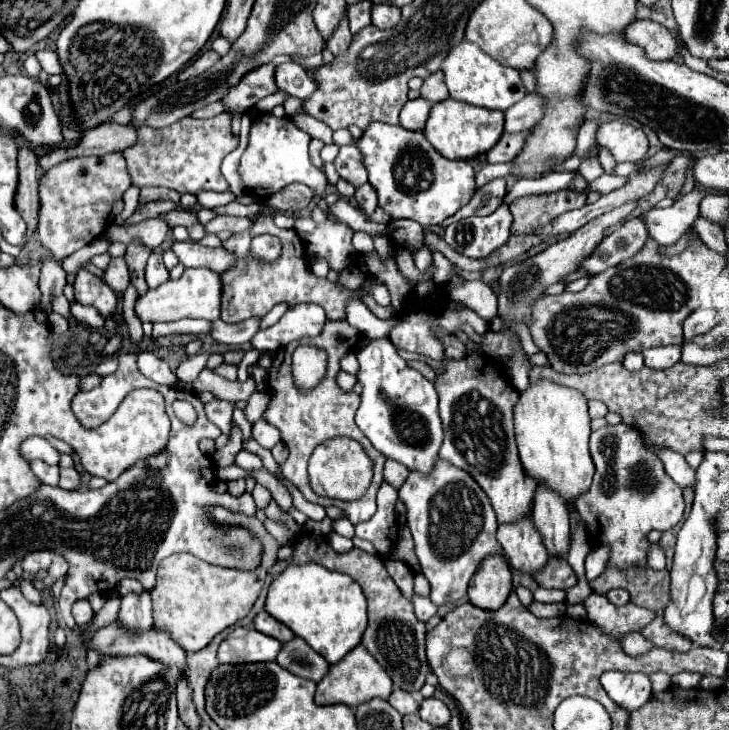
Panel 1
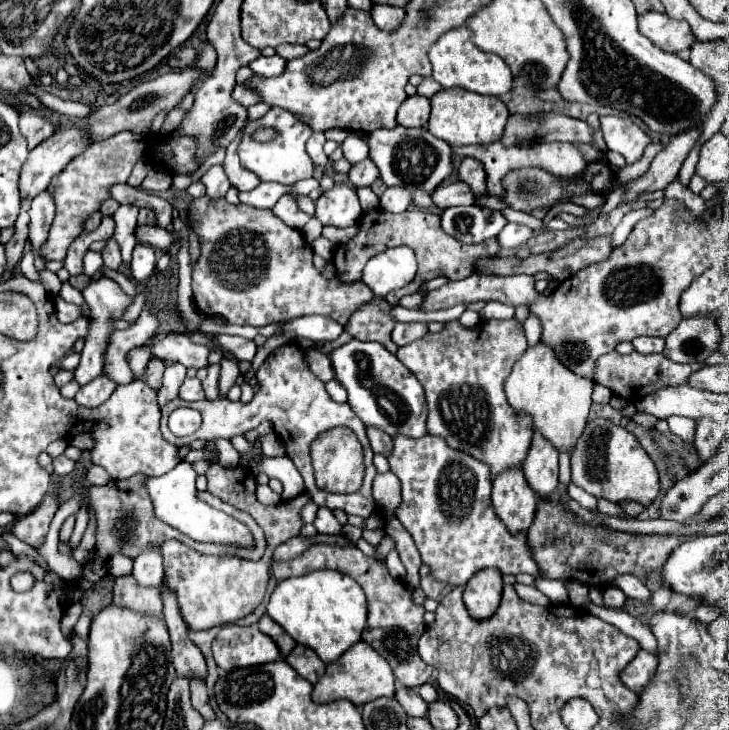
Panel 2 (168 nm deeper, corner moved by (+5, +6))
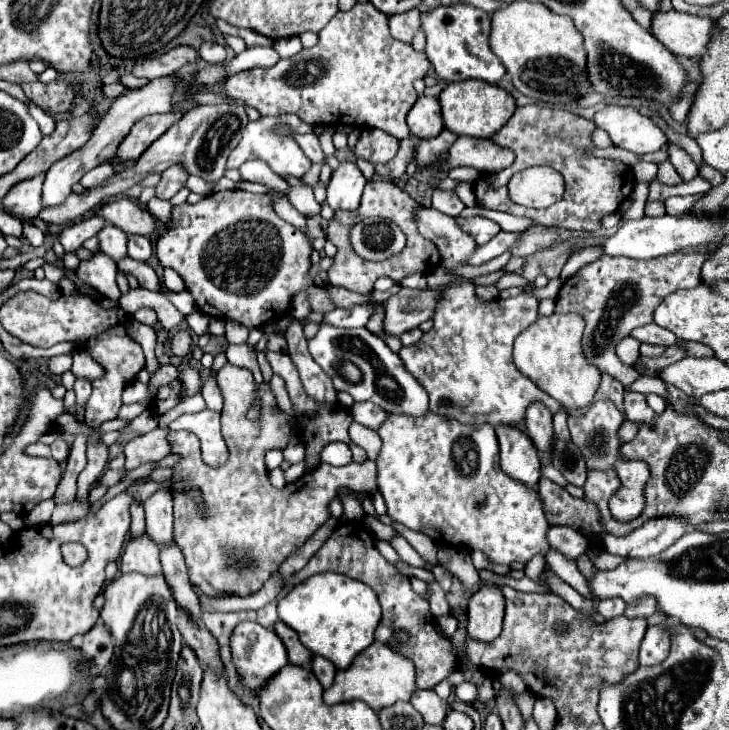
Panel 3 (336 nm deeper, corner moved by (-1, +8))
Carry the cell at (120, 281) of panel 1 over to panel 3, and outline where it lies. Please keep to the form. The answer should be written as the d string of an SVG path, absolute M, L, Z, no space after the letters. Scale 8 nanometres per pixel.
M106 225L100 233L98 233L98 241L100 241L100 249L112 257L114 261L126 257L126 235L124 231L120 231L118 227Z

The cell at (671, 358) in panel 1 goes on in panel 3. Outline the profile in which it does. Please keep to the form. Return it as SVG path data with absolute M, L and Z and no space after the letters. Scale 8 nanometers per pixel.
M650 323L650 325L644 325L640 329L634 329L632 331L632 337L642 341L642 343L650 343L650 345L664 345L664 347L670 347L676 343L676 337L672 335L672 331L668 329L662 329L658 327L656 323Z

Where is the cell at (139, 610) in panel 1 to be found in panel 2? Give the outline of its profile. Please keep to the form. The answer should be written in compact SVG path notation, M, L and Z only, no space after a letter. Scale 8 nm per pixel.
M160 547L148 549L142 555L134 559L134 579L138 585L154 585L160 587L164 579L164 569L162 569L162 557L160 557Z

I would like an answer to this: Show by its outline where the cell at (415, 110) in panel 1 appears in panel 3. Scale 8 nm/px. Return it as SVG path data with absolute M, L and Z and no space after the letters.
M418 97L408 113L408 127L420 139L432 139L444 129L440 101L436 97Z

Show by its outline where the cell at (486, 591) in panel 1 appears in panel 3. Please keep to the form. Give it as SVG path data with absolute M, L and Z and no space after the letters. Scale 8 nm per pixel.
M480 587L468 603L468 637L490 643L502 631L504 597L498 587Z

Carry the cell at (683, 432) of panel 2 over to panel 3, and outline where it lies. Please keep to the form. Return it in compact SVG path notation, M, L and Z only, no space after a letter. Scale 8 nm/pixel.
M642 375L640 379L636 379L634 383L630 383L628 387L624 387L626 391L636 391L636 393L658 393L660 397L664 397L668 401L668 393L666 393L666 383L660 377L648 377Z

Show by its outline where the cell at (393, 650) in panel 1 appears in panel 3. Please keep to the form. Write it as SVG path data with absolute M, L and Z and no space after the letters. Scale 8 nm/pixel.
M352 521L342 523L326 539L326 543L310 557L306 567L300 573L296 573L294 577L298 581L306 581L308 577L318 575L322 571L332 571L370 585L382 605L382 621L376 629L376 641L388 645L402 657L412 659L416 665L418 689L432 689L444 677L448 677L452 671L456 671L454 647L452 647L450 639L442 637L436 631L434 617L430 613L428 603L418 593L412 591L408 577L398 573L398 569L380 555L380 551L374 547L376 537L364 527L366 527L364 523L352 523Z

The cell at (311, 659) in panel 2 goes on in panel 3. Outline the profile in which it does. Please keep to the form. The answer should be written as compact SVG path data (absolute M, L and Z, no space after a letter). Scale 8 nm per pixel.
M314 657L312 659L312 671L314 671L314 675L318 677L318 681L322 683L322 687L324 689L328 689L332 683L334 683L334 675L336 675L336 667L328 661L328 659L324 659L324 657Z

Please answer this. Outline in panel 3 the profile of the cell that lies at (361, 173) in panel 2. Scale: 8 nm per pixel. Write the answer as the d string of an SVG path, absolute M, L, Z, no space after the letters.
M372 129L372 131L362 131L354 147L354 153L356 157L364 157L376 165L376 163L388 163L398 153L398 147L400 147L398 139L394 139L386 131Z

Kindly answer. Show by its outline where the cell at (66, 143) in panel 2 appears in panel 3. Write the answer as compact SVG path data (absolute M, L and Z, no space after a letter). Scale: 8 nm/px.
M34 177L14 185L8 191L8 195L2 199L4 211L8 211L16 219L36 217L42 209L42 203L40 203L42 183L44 183L44 177Z

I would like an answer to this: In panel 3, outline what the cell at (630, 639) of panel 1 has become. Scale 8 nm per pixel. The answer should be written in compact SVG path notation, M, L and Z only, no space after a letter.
M552 525L548 531L550 531L548 533L548 543L570 559L576 559L578 555L586 553L586 549L590 547L588 535L584 535L582 531L574 529L574 527Z

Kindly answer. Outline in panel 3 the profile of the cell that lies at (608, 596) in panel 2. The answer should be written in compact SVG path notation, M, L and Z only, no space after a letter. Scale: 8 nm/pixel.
M606 599L606 601L598 603L598 615L602 621L624 615L624 609L626 609L626 603L622 599Z

